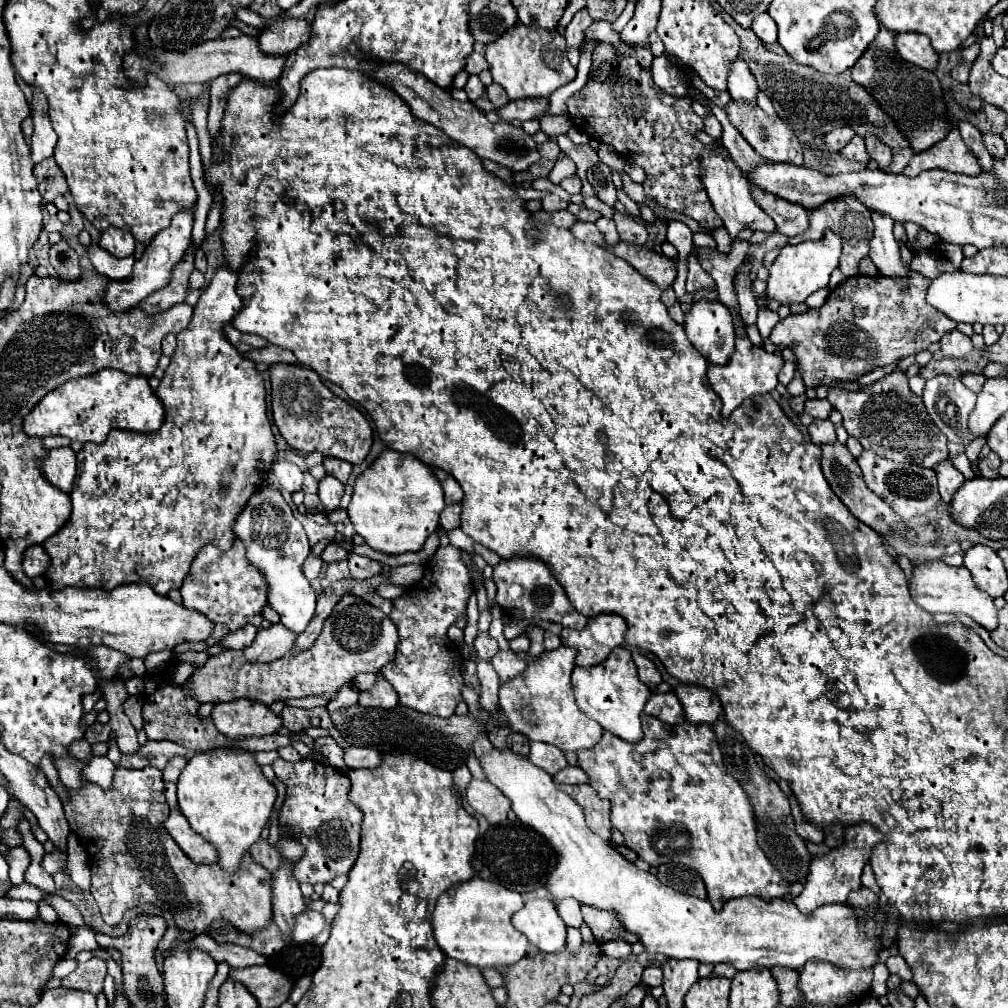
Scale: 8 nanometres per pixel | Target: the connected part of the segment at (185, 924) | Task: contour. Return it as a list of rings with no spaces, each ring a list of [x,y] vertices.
[[[116,767],[112,789],[100,789],[98,785],[84,781],[82,789],[78,791],[68,789],[68,799],[62,801],[62,805],[70,831],[76,833],[80,843],[86,847],[90,871],[92,871],[90,893],[94,895],[106,925],[118,925],[126,909],[144,903],[170,909],[176,923],[184,931],[194,935],[206,933],[214,919],[228,921],[242,931],[254,931],[266,927],[266,923],[272,921],[272,891],[270,891],[272,875],[262,865],[256,865],[250,853],[244,853],[240,873],[224,873],[224,869],[220,869],[218,863],[198,865],[190,861],[182,849],[178,849],[174,839],[164,829],[164,821],[170,815],[170,807],[164,797],[162,771],[152,767],[140,771]]]

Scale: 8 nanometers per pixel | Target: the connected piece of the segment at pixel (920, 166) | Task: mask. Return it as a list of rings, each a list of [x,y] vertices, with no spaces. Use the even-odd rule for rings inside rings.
[[[956,127],[946,135],[946,139],[938,141],[934,147],[922,153],[916,153],[910,165],[902,173],[908,177],[916,177],[920,171],[926,171],[926,169],[944,169],[952,173],[964,173],[964,175],[982,173],[982,167],[976,155],[966,147]]]

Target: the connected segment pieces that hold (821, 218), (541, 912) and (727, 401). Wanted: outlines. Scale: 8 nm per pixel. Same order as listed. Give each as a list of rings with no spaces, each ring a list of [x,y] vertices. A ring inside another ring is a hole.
[[[840,197],[836,201],[828,201],[828,205],[820,205],[820,209],[814,209],[810,213],[810,225],[804,231],[804,235],[796,235],[788,240],[789,244],[795,245],[806,240],[818,241],[824,235],[824,229],[830,229],[832,233],[840,235],[842,239],[842,257],[840,257],[840,271],[846,277],[858,275],[858,263],[868,255],[868,241],[872,239],[874,225],[870,219],[870,211],[862,201],[856,201],[856,197]]]
[[[530,899],[514,913],[512,925],[540,951],[554,953],[566,945],[566,925],[550,899]]]
[[[736,337],[736,349],[734,349],[728,365],[724,365],[724,367],[716,367],[712,363],[708,365],[708,381],[724,403],[722,415],[728,417],[744,399],[752,397],[752,395],[770,393],[778,385],[778,371],[782,365],[784,365],[784,359],[782,359],[780,351],[768,353],[768,351],[764,351],[764,347],[752,345],[752,341],[748,337]]]

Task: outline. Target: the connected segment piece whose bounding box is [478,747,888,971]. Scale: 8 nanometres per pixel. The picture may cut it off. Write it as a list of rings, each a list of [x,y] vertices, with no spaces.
[[[492,747],[490,751],[484,751],[478,761],[486,779],[510,799],[512,811],[518,815],[518,819],[524,825],[542,833],[558,851],[558,865],[548,875],[548,885],[546,885],[552,897],[554,899],[572,897],[572,899],[578,899],[580,903],[594,905],[596,909],[618,913],[618,919],[622,921],[622,925],[630,933],[636,933],[640,937],[648,953],[662,953],[674,959],[696,959],[700,963],[714,963],[714,965],[730,963],[736,971],[748,971],[752,967],[770,969],[776,965],[800,969],[808,959],[828,961],[836,967],[852,969],[852,971],[876,965],[878,955],[882,951],[884,925],[888,921],[884,913],[876,911],[874,915],[868,915],[866,909],[856,909],[846,903],[834,903],[834,905],[824,905],[810,915],[804,915],[792,901],[784,901],[784,899],[764,901],[760,897],[732,899],[724,903],[720,911],[714,911],[708,899],[702,901],[694,895],[678,893],[672,887],[662,885],[656,879],[656,875],[640,871],[634,863],[626,861],[618,851],[614,851],[608,845],[608,841],[600,839],[596,833],[588,829],[580,805],[572,801],[566,793],[556,789],[552,777],[544,769],[532,765],[524,755],[512,753],[510,749]]]

